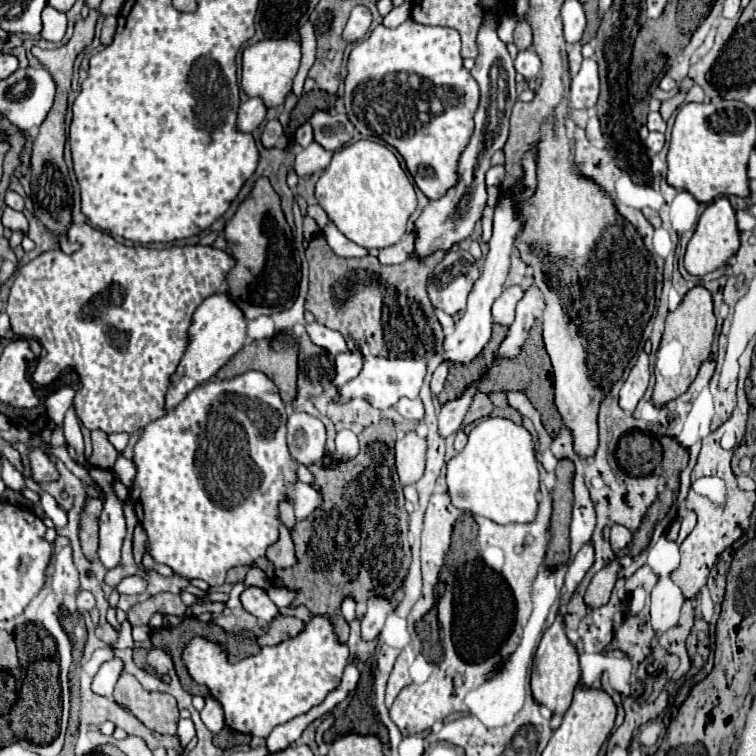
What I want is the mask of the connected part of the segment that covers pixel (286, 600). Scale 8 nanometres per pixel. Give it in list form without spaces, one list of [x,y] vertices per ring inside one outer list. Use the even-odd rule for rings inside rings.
[[[274,585],[268,589],[268,597],[272,597],[272,601],[276,605],[290,605],[292,597],[296,597],[296,589],[276,589]]]

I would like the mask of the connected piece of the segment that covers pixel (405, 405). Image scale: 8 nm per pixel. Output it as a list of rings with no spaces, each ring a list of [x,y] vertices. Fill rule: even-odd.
[[[404,397],[396,403],[396,411],[410,421],[420,421],[424,417],[424,405],[420,399],[406,399]]]

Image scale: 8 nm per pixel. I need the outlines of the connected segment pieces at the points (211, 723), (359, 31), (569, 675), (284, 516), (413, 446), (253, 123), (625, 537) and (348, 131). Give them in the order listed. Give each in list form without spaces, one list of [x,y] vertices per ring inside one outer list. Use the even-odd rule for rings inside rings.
[[[208,695],[206,697],[206,705],[204,709],[200,711],[200,717],[204,721],[204,725],[212,731],[212,733],[218,733],[222,727],[224,727],[224,711],[220,709],[220,703]]]
[[[356,5],[350,13],[350,19],[346,23],[346,29],[344,29],[344,39],[346,41],[358,41],[366,35],[366,31],[370,29],[370,23],[372,23],[372,13],[368,11],[368,7],[364,5]]]
[[[558,613],[558,619],[544,631],[538,651],[534,655],[532,695],[534,695],[536,703],[548,707],[554,715],[564,715],[572,703],[572,693],[580,681],[580,667],[578,667],[578,653],[576,653],[574,645],[566,639],[562,613]]]
[[[280,501],[280,519],[290,529],[294,525],[294,505],[292,501]]]
[[[416,431],[406,433],[396,441],[396,471],[402,485],[414,485],[424,475],[426,465],[426,439]]]
[[[252,97],[252,99],[248,99],[246,103],[240,105],[238,123],[236,125],[238,125],[240,131],[250,133],[264,121],[266,113],[268,113],[268,109],[266,109],[264,101],[260,101],[260,97]]]
[[[614,525],[612,527],[612,535],[610,535],[610,545],[614,549],[614,553],[620,553],[626,549],[626,545],[630,543],[632,533],[628,529],[624,529],[624,525]]]
[[[316,111],[310,117],[310,125],[314,129],[314,141],[328,151],[338,151],[348,141],[352,141],[356,129],[348,121],[346,115],[330,115],[326,111]]]

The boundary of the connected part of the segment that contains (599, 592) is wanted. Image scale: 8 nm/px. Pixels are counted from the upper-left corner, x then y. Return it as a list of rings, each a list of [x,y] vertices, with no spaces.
[[[614,559],[612,563],[608,563],[604,569],[600,569],[588,589],[586,589],[586,595],[584,595],[584,601],[588,607],[602,607],[608,603],[610,599],[610,593],[614,589],[614,583],[616,583],[616,577],[618,577],[618,569],[620,569],[620,563]]]

